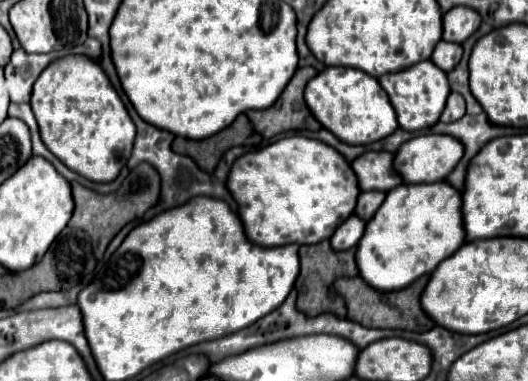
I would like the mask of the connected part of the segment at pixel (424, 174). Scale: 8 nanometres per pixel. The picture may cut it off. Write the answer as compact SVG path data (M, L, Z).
M425 134L401 144L397 154L393 156L393 168L403 178L405 184L427 184L427 182L431 184L445 180L445 176L455 168L461 156L463 156L463 148L459 140L445 134Z

